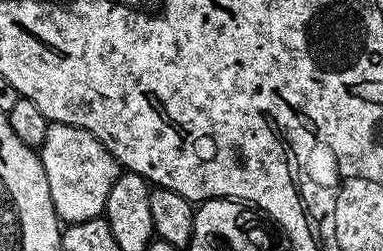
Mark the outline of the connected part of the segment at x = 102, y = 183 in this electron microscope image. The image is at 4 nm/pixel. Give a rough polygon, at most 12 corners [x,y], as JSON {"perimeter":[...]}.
{"perimeter":[[50,123],[39,155],[58,220],[104,213],[123,169],[99,138]]}

